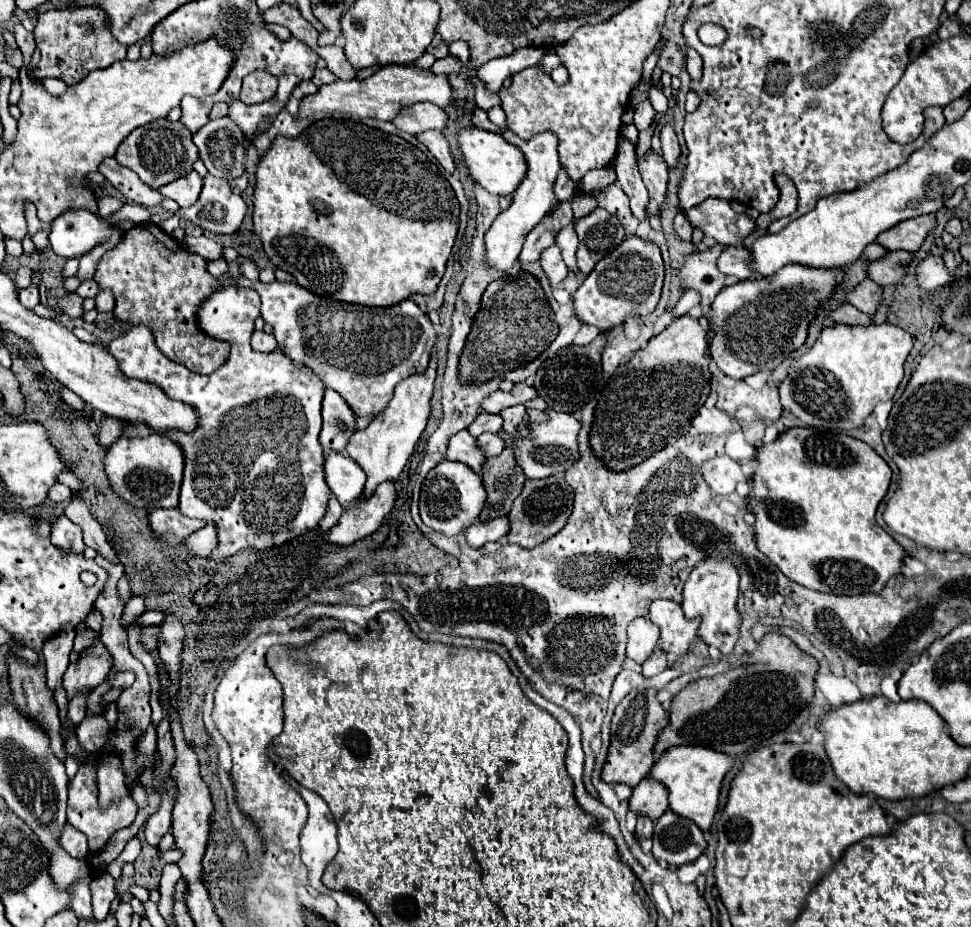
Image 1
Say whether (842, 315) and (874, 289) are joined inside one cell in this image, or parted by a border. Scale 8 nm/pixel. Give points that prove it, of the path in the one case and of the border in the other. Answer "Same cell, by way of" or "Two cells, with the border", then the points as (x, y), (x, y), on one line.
Two cells, with the border (846, 301), (850, 302), (852, 305), (854, 305), (856, 309), (862, 311), (862, 313), (867, 313), (868, 315), (872, 316)

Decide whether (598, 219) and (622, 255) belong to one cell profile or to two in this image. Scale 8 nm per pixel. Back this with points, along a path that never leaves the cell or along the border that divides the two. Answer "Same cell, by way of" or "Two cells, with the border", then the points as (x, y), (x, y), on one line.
Two cells, with the border (587, 274), (592, 272), (592, 269), (594, 269), (600, 259), (606, 257), (607, 254), (610, 254), (622, 243), (627, 234)

